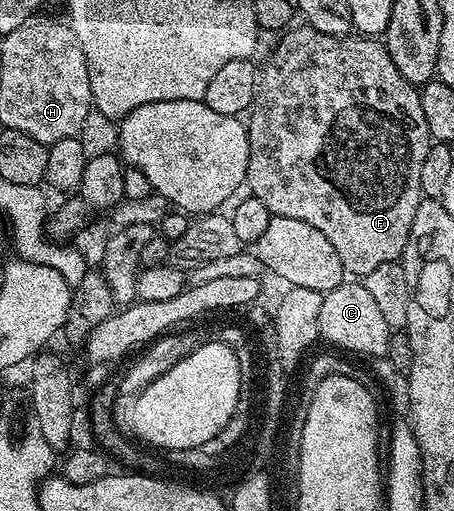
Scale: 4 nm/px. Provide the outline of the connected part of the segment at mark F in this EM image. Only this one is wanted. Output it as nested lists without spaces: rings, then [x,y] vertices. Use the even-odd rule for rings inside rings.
[[[309,26],[301,27],[291,27],[277,37],[278,45],[271,50],[270,61],[267,62],[266,69],[261,69],[258,77],[258,91],[254,94],[254,103],[248,112],[250,153],[245,187],[249,195],[260,198],[260,202],[268,206],[271,216],[300,218],[300,222],[308,222],[308,226],[320,230],[320,234],[324,234],[324,238],[332,242],[336,254],[340,254],[343,273],[350,275],[351,272],[354,275],[351,277],[365,278],[372,274],[372,270],[376,270],[376,266],[384,266],[384,262],[398,260],[408,242],[408,230],[412,230],[416,206],[424,198],[420,190],[420,165],[424,163],[432,143],[428,122],[424,119],[424,109],[420,107],[419,89],[410,84],[408,78],[400,74],[400,70],[396,70],[396,62],[392,62],[392,54],[388,54],[381,39],[367,38],[361,34],[333,36]]]

